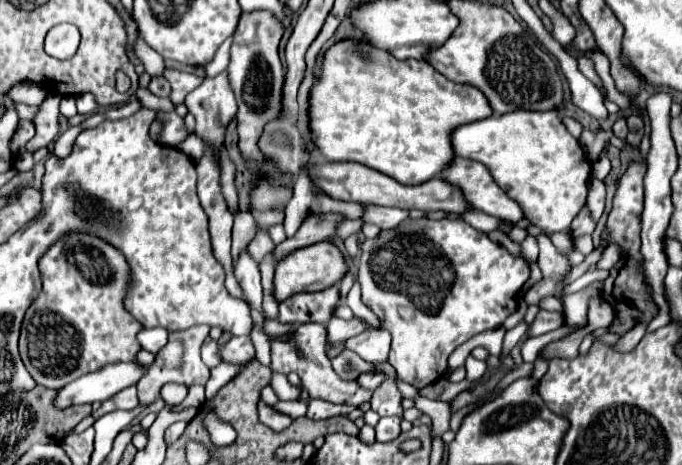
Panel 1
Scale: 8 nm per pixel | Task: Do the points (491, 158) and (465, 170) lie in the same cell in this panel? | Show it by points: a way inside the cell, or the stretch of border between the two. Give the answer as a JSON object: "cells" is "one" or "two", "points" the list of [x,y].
{"cells":"two","points":[[454,156],[464,157],[465,159],[478,161],[480,164],[483,164],[491,172],[491,177],[497,182],[497,185],[507,195]]}

